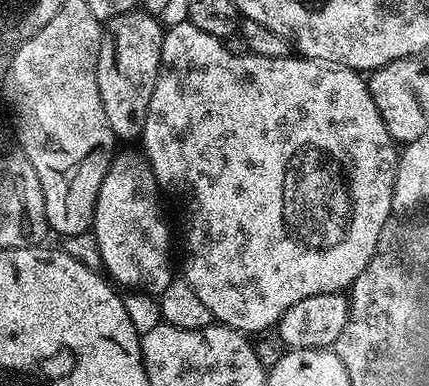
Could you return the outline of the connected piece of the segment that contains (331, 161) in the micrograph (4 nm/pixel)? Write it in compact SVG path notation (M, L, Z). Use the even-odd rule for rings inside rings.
M187 22L172 24L163 29L160 38L160 57L158 58L158 74L154 82L154 94L150 98L150 118L146 118L142 155L148 159L150 170L160 187L161 197L178 229L178 248L182 253L182 268L186 278L202 294L206 306L214 310L217 321L232 330L240 328L260 328L271 325L272 320L284 306L290 302L298 302L298 298L311 296L339 297L344 287L366 266L370 254L380 242L380 237L386 228L386 198L390 190L390 174L394 159L394 144L390 134L382 122L382 114L378 114L378 106L374 106L374 94L371 83L357 72L347 72L344 68L329 66L319 60L308 60L304 56L285 54L282 56L267 56L248 52L243 55L230 54L226 50L223 39L211 36L198 26L190 26ZM246 210L262 210L274 218L276 224L276 246L294 248L294 280L288 284L260 284L250 282L246 270L238 270L238 266L230 266L230 228Z

